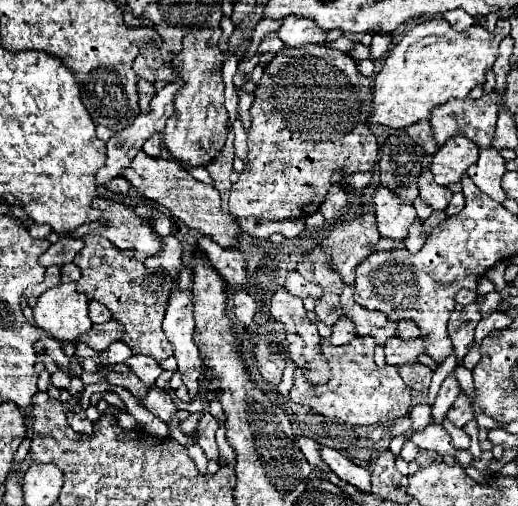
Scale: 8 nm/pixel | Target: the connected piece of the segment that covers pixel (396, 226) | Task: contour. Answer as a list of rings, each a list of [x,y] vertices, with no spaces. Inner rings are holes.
[[[379,186],[375,190],[373,204],[375,204],[375,218],[377,218],[377,228],[381,236],[393,238],[393,240],[405,240],[409,226],[417,218],[413,204],[407,200],[401,200],[385,186]]]

